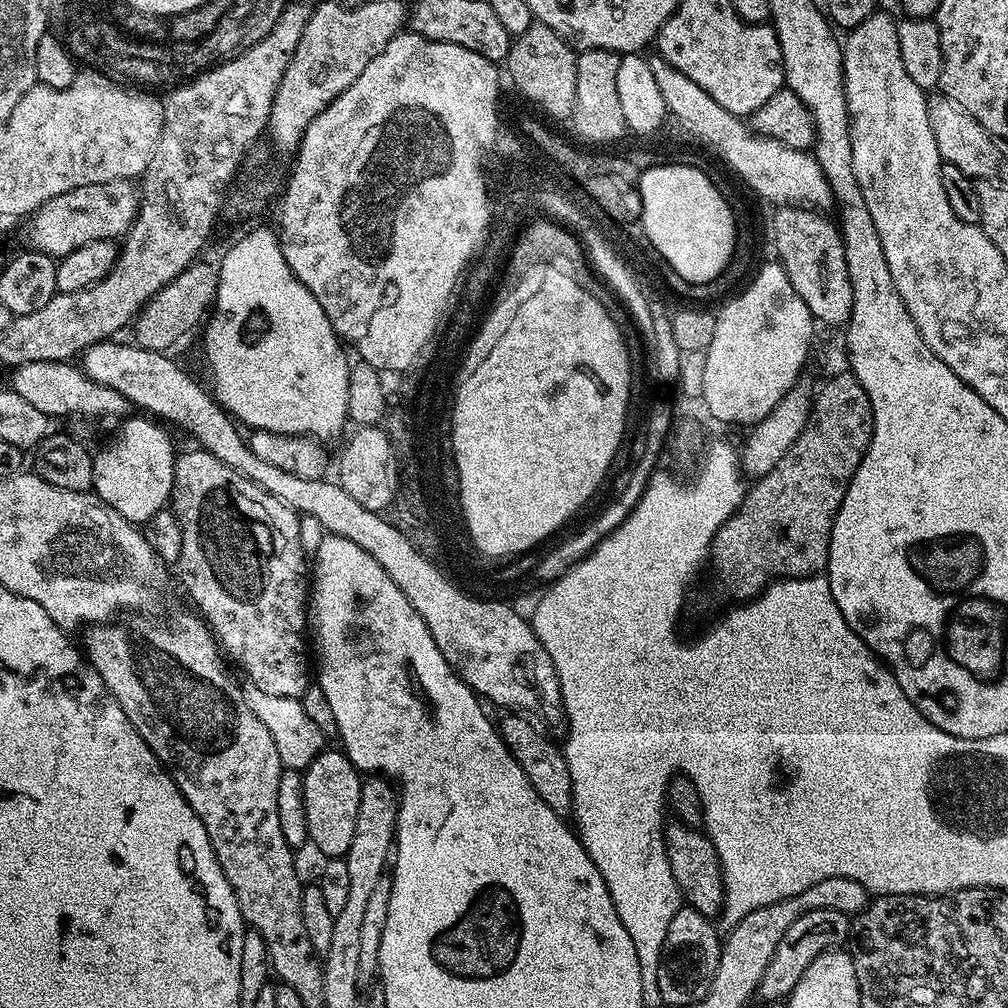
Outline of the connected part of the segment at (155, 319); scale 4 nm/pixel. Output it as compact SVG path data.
M197 262L182 270L178 278L174 278L165 288L154 293L152 299L140 309L134 320L135 343L155 352L167 353L172 350L168 348L174 347L196 323L199 325L209 315L216 302L219 281L220 273L215 263Z

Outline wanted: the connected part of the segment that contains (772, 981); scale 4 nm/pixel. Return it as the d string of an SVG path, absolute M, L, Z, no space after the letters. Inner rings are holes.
M810 910L806 914L802 914L802 918L794 921L790 930L786 930L786 934L782 934L782 942L778 942L778 950L774 950L774 958L770 958L770 966L766 966L760 979L760 985L756 987L756 996L759 999L781 999L780 1001L791 996L794 986L798 982L798 978L802 978L806 966L810 966L810 962L814 962L814 958L818 958L823 952L843 945L840 943L843 940L845 943L849 936L849 917L843 916L838 910Z

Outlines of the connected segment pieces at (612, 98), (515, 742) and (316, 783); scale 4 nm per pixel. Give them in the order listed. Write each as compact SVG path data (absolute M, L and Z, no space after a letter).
M585 48L577 55L578 86L574 89L574 110L570 124L576 127L581 141L610 142L623 141L628 127L622 118L622 105L618 98L618 62L621 53L605 48Z
M504 714L504 717L498 720L498 731L504 739L504 745L518 762L518 766L524 768L526 778L530 786L534 786L538 798L542 798L542 802L546 802L546 806L550 806L554 814L558 814L561 818L567 817L572 807L572 783L561 745L557 741L555 744L548 737L551 735L547 731L541 730L524 714Z
M325 750L317 754L314 762L303 769L304 801L306 802L306 822L311 847L316 847L324 858L343 858L350 850L354 838L354 822L358 822L358 802L360 801L361 773L343 751Z

